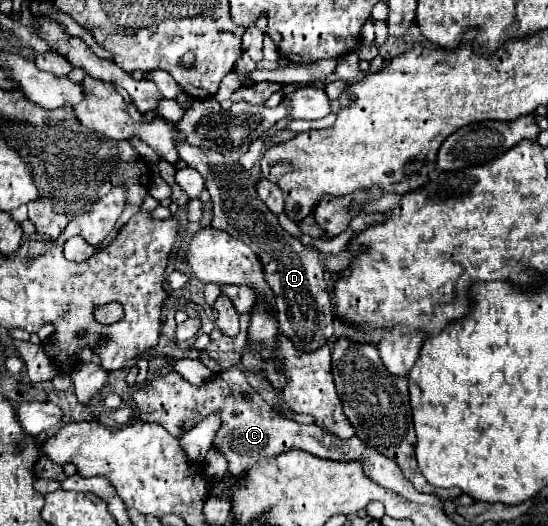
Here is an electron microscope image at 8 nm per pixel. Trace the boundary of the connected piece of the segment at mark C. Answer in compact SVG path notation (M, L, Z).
M235 365L219 371L215 379L209 379L209 383L205 383L201 387L187 383L179 373L167 373L167 375L155 377L151 383L143 385L141 389L137 389L133 393L133 401L135 401L139 421L159 423L177 439L185 431L195 427L207 415L219 415L221 427L215 435L213 447L217 447L219 453L225 455L231 475L241 475L245 469L249 469L263 457L275 457L289 449L301 449L301 451L307 451L321 459L361 461L363 473L367 473L367 477L373 479L377 485L381 485L389 491L395 491L413 503L441 507L441 499L437 495L417 493L415 487L411 485L411 481L407 481L401 475L401 471L393 459L387 459L379 451L367 447L359 437L339 439L337 435L331 435L317 425L301 425L297 421L275 415L271 405L267 405L261 399L261 395L249 385L245 373Z

